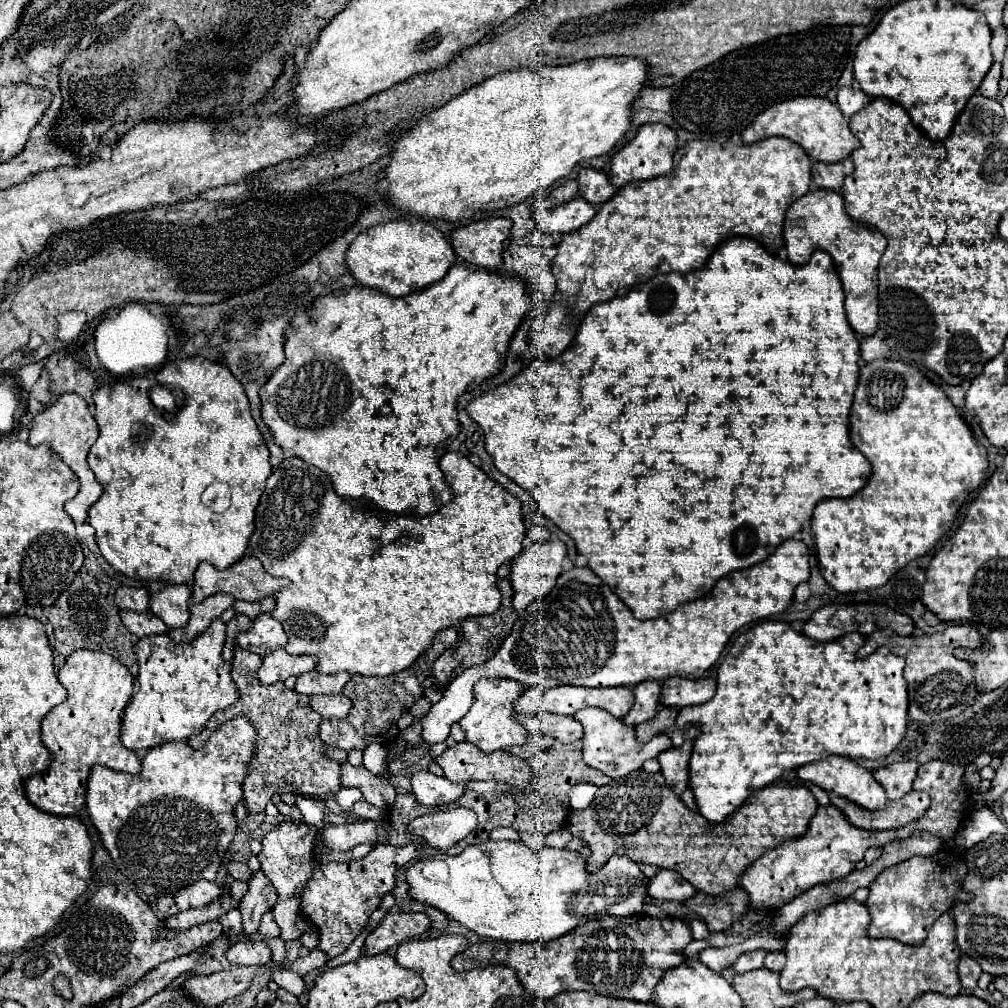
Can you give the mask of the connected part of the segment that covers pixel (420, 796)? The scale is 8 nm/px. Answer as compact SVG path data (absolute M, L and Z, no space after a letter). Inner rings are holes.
M429 771L413 773L413 795L425 807L437 807L457 801L465 791L465 783L451 783L445 777L437 777Z

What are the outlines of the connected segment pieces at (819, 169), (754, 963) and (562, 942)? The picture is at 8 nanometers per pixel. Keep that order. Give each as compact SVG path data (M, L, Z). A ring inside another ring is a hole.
M845 159L839 163L813 163L813 183L819 189L841 191L843 179L853 173L853 161Z
M749 951L749 953L743 953L735 959L735 963L731 965L737 973L743 973L743 971L751 971L751 969L757 969L763 965L763 959L765 959L765 951Z
M605 915L549 943L481 941L459 953L451 961L451 967L455 971L469 971L487 965L507 965L515 969L527 993L543 999L551 999L561 991L581 989L605 997L651 1001L661 975L685 959L683 949L691 939L689 925L679 919L655 919L647 915L615 919Z

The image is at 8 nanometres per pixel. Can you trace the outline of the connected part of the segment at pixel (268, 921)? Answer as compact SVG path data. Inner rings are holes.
M267 913L267 917L263 917L261 927L259 927L259 933L261 933L263 937L279 937L281 929L279 929L279 925L275 923L275 919L271 917L271 913Z

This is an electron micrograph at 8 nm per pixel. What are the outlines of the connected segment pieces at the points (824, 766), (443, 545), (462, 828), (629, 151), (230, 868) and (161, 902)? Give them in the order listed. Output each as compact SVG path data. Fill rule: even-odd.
M827 757L827 759L821 759L821 761L813 761L813 763L807 763L799 769L795 769L795 775L799 781L809 781L817 787L821 787L823 791L833 791L837 793L839 797L845 797L847 801L867 809L867 811L879 811L879 809L885 809L885 803L887 803L887 795L883 793L881 785L873 779L871 771L867 771L865 767L857 765L855 761L847 761L845 757Z
M445 453L439 459L439 467L445 473L445 481L449 483L453 497L447 505L443 505L439 511L435 511L431 515L399 515L399 513L391 513L391 511L383 511L377 505L363 505L361 501L339 497L331 485L331 479L323 471L319 471L315 465L309 465L309 463L301 461L299 457L287 457L281 461L281 465L277 469L273 469L273 475L267 479L267 487L265 487L259 507L257 507L255 531L251 535L249 549L263 563L263 567L269 575L287 577L291 581L289 587L279 589L275 593L275 611L271 613L283 625L285 633L289 635L289 639L283 647L287 653L315 655L319 673L347 671L351 675L355 675L355 673L359 673L359 675L391 675L391 673L399 673L405 667L409 667L419 657L419 653L423 653L427 649L427 645L431 645L431 637L439 629L457 625L461 619L467 619L471 615L473 617L491 615L491 613L495 613L495 609L499 609L501 593L497 589L497 575L495 573L497 573L499 565L515 559L523 549L521 541L525 537L525 525L521 519L521 501L517 497L513 497L511 493L507 493L507 489L503 489L497 481L489 479L479 467L475 467L461 453Z
M459 807L413 819L409 823L409 833L423 837L435 849L449 849L459 839L475 831L475 827L477 827L477 815L471 809Z
M651 123L643 125L635 139L629 141L623 149L619 149L613 159L611 159L611 183L615 187L623 187L631 181L641 181L641 179L655 179L661 175L671 173L673 169L673 153L677 151L677 135L673 129L661 123Z
M229 861L225 865L227 873L239 881L247 881L247 877L251 877L251 869L245 865L245 863L235 863L235 861Z
M171 895L159 897L159 899L157 899L157 909L159 909L159 913L163 913L163 915L167 915L167 917L179 913L179 909L177 909L177 905L175 905L175 901L173 901Z

